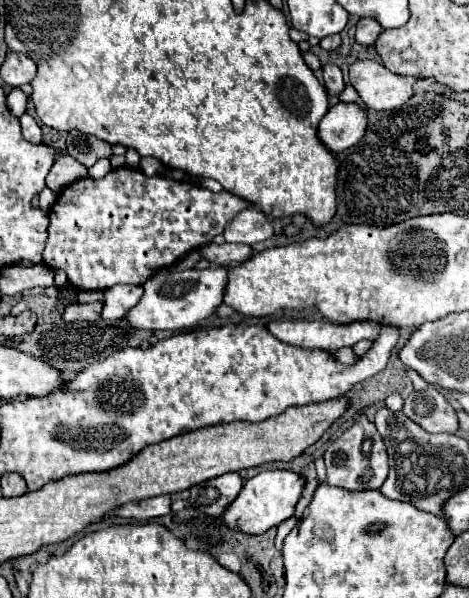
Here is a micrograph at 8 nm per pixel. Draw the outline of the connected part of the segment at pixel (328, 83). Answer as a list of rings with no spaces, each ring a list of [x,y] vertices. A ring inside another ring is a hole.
[[[326,64],[324,66],[324,86],[326,92],[330,96],[340,96],[344,90],[344,82],[342,82],[342,72],[336,64]]]

